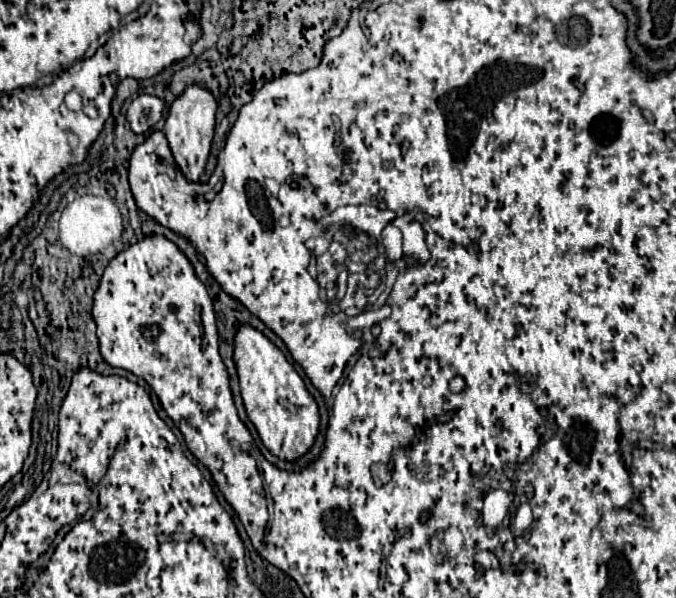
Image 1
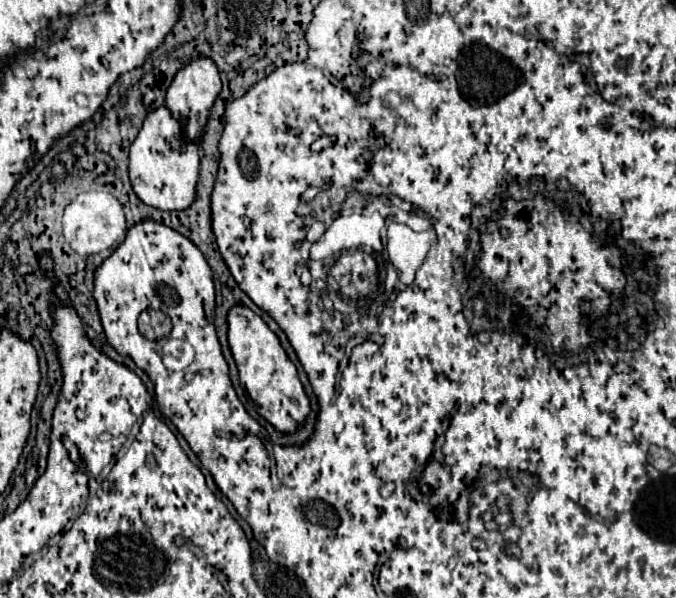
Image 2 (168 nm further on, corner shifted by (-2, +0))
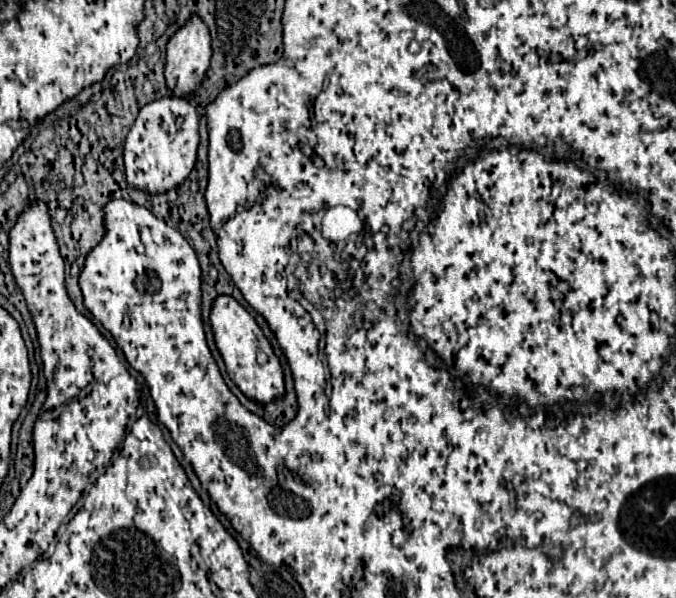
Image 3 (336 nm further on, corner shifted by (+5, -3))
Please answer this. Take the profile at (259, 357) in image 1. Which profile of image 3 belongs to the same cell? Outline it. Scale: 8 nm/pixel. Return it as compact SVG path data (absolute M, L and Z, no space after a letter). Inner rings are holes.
M229 295L217 297L211 309L211 327L213 327L217 349L225 361L227 375L231 377L231 381L235 381L235 385L241 389L245 397L257 403L271 403L285 395L281 363L273 353L271 343L265 339L263 331L259 329L257 321L251 317L251 313L245 307L241 307Z

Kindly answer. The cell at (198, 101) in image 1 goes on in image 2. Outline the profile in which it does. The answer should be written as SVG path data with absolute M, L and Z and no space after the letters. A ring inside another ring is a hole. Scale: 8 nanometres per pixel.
M206 56L190 58L188 64L184 64L176 72L176 76L168 88L168 94L166 94L166 106L170 108L174 118L180 120L180 124L190 140L200 140L206 120L210 116L210 108L212 108L216 96L220 94L220 88L222 88L220 74L218 74L218 68L212 58L206 58Z

